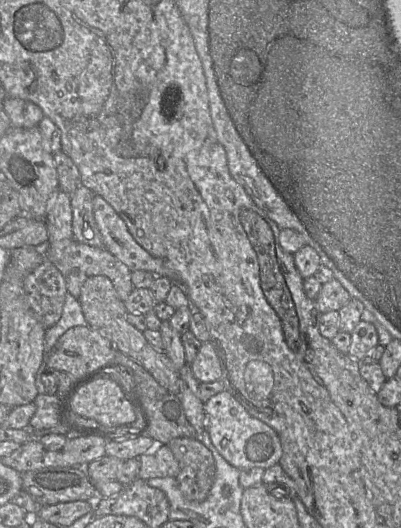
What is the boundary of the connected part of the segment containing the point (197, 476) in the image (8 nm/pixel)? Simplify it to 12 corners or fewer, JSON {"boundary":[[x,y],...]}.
{"boundary":[[196,438],[167,446],[176,480],[189,501],[204,501],[216,473],[210,450]]}

